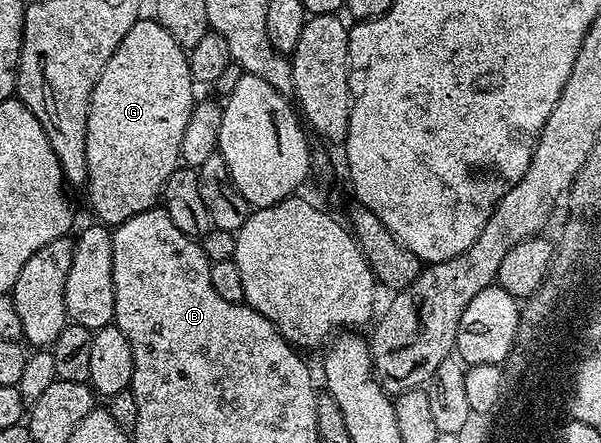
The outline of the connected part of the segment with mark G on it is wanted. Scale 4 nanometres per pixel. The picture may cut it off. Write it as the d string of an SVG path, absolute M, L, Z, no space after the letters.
M157 20L136 21L131 27L131 31L127 31L127 35L123 35L123 43L119 43L119 47L115 47L115 55L111 55L111 59L107 59L107 67L103 67L89 100L89 114L87 115L87 175L89 180L87 190L89 189L89 205L93 208L94 215L97 216L94 218L100 224L106 227L122 225L127 219L154 208L162 200L167 179L171 179L171 175L179 168L181 161L183 131L187 131L187 119L195 104L193 88L195 88L195 82L189 70L189 58L186 50L182 49L179 43L175 43L175 39L171 39L171 35Z

